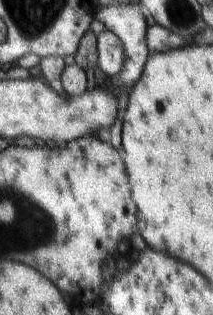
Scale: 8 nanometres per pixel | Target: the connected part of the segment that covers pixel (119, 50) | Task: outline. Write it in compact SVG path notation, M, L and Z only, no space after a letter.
M96 29L98 66L108 77L120 74L124 66L124 46L111 30Z

